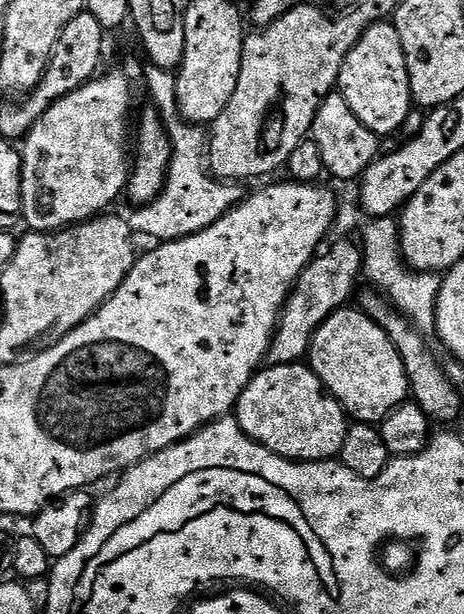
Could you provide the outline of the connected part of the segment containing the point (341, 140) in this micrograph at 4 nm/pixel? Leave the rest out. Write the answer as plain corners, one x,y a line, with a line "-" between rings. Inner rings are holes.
333,90
318,106
318,114
314,114
314,122
310,139
318,146
322,154
324,171
330,177
337,176
340,180
359,181
365,170
381,155
381,137
375,136
356,115
350,106
346,106
346,98
340,96
339,91

